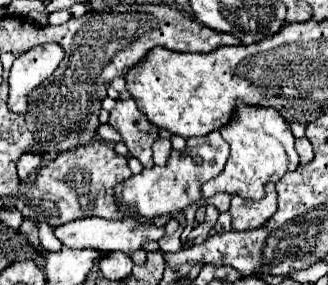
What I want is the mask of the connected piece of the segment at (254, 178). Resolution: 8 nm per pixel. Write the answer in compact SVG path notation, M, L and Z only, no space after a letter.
M239 104L233 118L235 120L231 120L231 124L221 128L221 136L231 148L229 160L223 172L215 176L215 180L203 184L203 198L227 192L227 194L239 194L249 200L259 200L265 196L265 184L279 182L287 172L293 172L299 166L295 138L291 134L289 124L273 108Z

